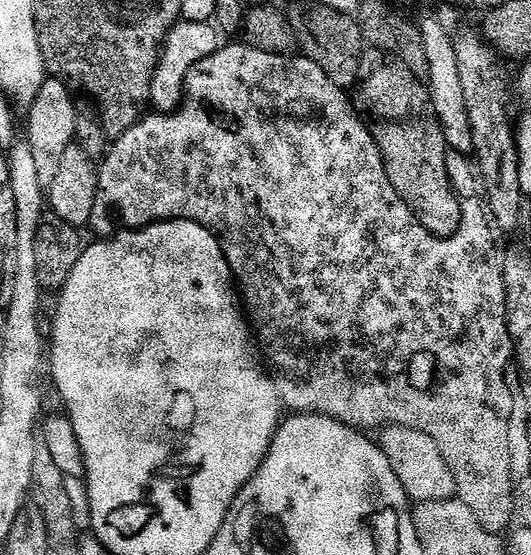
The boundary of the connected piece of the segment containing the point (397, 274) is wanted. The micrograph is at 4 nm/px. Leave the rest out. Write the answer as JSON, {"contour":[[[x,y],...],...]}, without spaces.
{"contour":[[[245,43],[227,45],[225,44],[219,48],[216,53],[208,58],[202,59],[189,71],[184,80],[182,104],[175,112],[161,113],[156,111],[152,113],[153,117],[141,116],[136,124],[130,126],[125,133],[119,134],[113,140],[116,142],[109,147],[104,162],[99,162],[98,165],[94,211],[90,211],[87,228],[89,230],[93,229],[96,232],[95,236],[100,239],[114,237],[121,231],[144,229],[147,225],[156,225],[160,221],[197,221],[198,224],[211,229],[219,237],[224,258],[228,261],[229,267],[232,268],[234,285],[242,298],[242,308],[246,314],[246,320],[251,332],[254,334],[255,344],[258,346],[259,352],[261,354],[264,352],[268,356],[269,363],[277,369],[277,373],[273,372],[271,378],[272,384],[276,387],[276,393],[280,396],[281,406],[285,410],[292,409],[288,411],[293,414],[317,413],[320,417],[329,417],[338,423],[361,431],[372,431],[368,429],[376,428],[376,430],[379,430],[381,427],[389,425],[401,425],[402,427],[410,427],[414,431],[422,431],[422,435],[430,435],[430,439],[434,439],[434,443],[438,443],[438,451],[442,451],[442,459],[446,459],[446,467],[450,467],[450,471],[454,475],[458,500],[466,503],[466,507],[470,507],[470,511],[474,511],[474,519],[478,519],[478,523],[482,523],[482,527],[486,527],[497,535],[503,534],[503,529],[511,521],[514,521],[514,478],[510,467],[510,447],[508,446],[508,428],[512,422],[512,396],[510,395],[510,387],[506,387],[506,371],[510,368],[510,362],[513,360],[514,354],[510,331],[508,330],[508,320],[506,319],[504,266],[496,261],[495,243],[492,241],[485,243],[484,262],[481,265],[476,261],[460,261],[459,240],[435,237],[430,231],[426,231],[426,227],[422,227],[417,223],[416,216],[408,210],[406,203],[402,203],[398,191],[394,191],[394,187],[386,175],[386,167],[380,154],[380,148],[376,145],[375,139],[372,138],[372,133],[368,130],[367,125],[354,112],[354,105],[349,94],[345,90],[339,89],[334,83],[330,83],[330,79],[326,79],[326,71],[322,71],[322,67],[318,67],[318,63],[314,63],[303,55],[268,54],[266,51],[252,49],[251,46]]]}

